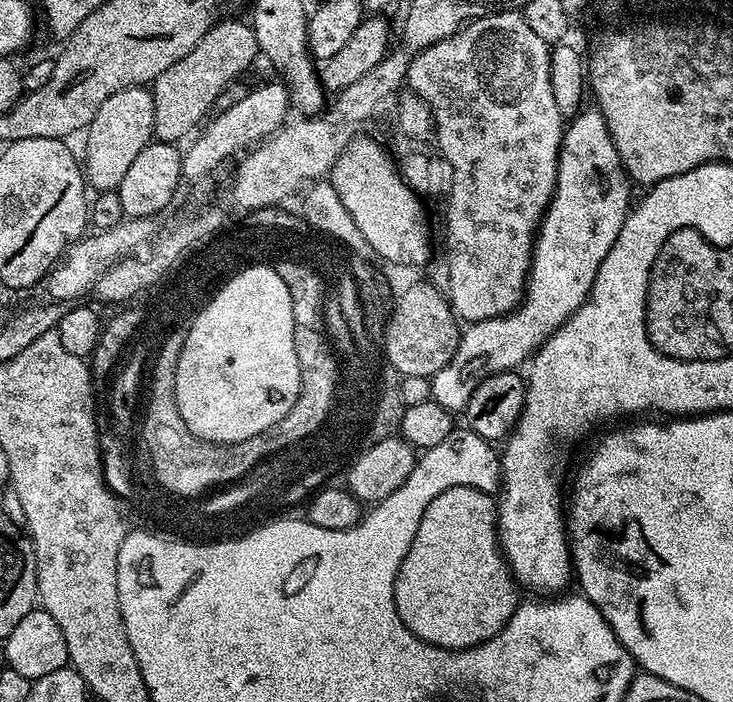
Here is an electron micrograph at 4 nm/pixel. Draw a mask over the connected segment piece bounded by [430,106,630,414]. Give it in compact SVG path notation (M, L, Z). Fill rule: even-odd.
M585 107L567 121L564 137L560 143L558 158L558 178L551 202L540 220L540 227L534 233L532 246L532 265L528 268L528 282L524 290L524 299L514 312L505 316L495 316L489 320L478 320L469 323L461 331L454 354L430 377L432 381L432 399L453 414L463 413L470 402L470 394L488 376L499 372L511 372L519 369L520 363L536 355L536 352L569 318L582 306L594 286L598 266L602 258L610 254L618 230L622 230L624 219L630 211L630 181L624 171L624 163L618 158L618 150L612 141L610 130L602 118L599 108Z

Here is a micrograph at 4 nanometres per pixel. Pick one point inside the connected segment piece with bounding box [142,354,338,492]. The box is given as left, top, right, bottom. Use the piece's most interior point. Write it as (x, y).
(181, 460)

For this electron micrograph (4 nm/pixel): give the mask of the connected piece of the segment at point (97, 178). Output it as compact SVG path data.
M147 87L127 88L118 90L118 94L110 94L110 98L106 98L106 102L102 102L98 114L94 114L94 122L90 122L86 135L83 137L85 140L84 156L82 152L82 171L87 187L93 193L114 192L122 182L127 168L133 164L134 158L138 158L138 154L142 154L142 150L146 150L146 146L153 143L154 130L154 102L152 93Z

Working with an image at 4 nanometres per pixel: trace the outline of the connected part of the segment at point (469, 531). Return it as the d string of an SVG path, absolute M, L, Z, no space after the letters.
M452 486L423 505L417 517L414 541L394 582L394 604L398 616L420 640L449 651L475 647L499 635L516 612L520 597L516 592L515 577L499 546L496 506L497 501L491 493L470 486Z

